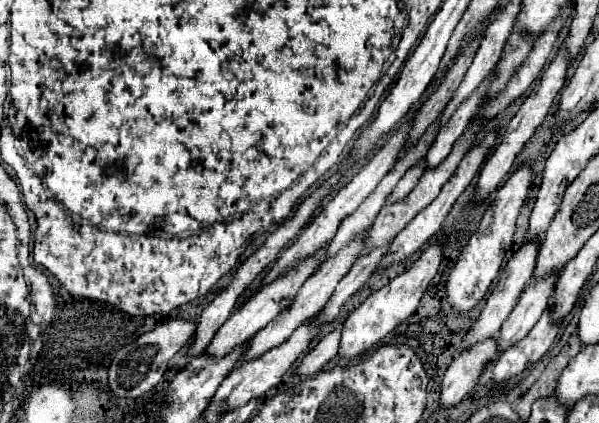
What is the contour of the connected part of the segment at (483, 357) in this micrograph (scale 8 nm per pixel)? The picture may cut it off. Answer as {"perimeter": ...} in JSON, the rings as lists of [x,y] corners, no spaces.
{"perimeter":[[[488,338],[484,342],[478,342],[466,350],[462,350],[452,364],[448,366],[444,380],[442,380],[442,398],[440,404],[456,406],[480,380],[486,366],[494,362],[498,354],[498,340]]]}

